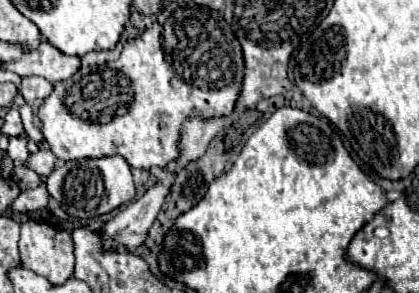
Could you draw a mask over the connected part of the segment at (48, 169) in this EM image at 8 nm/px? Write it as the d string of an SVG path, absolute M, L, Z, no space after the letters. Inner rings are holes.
M39 150L37 154L31 154L25 160L25 166L43 178L55 170L55 162L57 162L57 158L55 158L55 154L51 154L51 150Z

